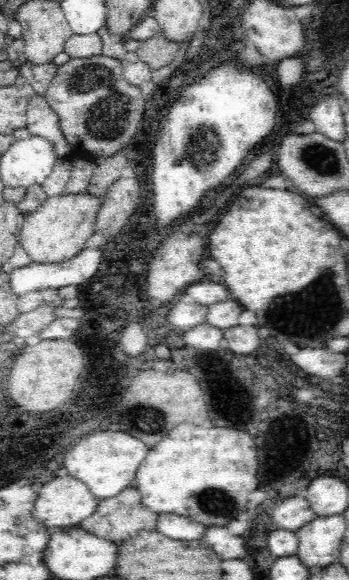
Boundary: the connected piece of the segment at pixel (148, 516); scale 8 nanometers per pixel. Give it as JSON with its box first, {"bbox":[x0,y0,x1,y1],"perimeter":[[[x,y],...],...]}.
{"bbox":[79,485,157,543],"perimeter":[[[135,485],[123,489],[119,495],[99,501],[95,513],[83,519],[79,527],[97,537],[121,543],[137,537],[139,531],[153,531],[157,513],[141,503],[141,492]]]}

